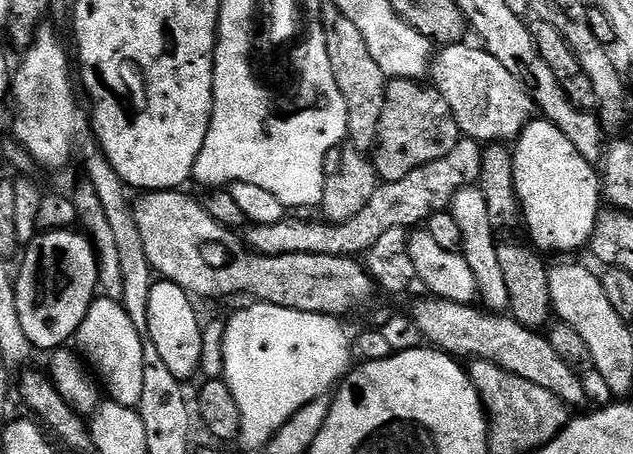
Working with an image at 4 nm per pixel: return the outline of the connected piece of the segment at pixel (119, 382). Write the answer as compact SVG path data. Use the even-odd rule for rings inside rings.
M96 298L81 322L77 333L78 340L80 348L78 351L81 353L82 359L93 369L94 375L101 381L106 395L108 392L111 395L108 397L123 408L138 406L141 402L141 390L145 383L142 340L138 337L137 330L122 303L117 300Z

